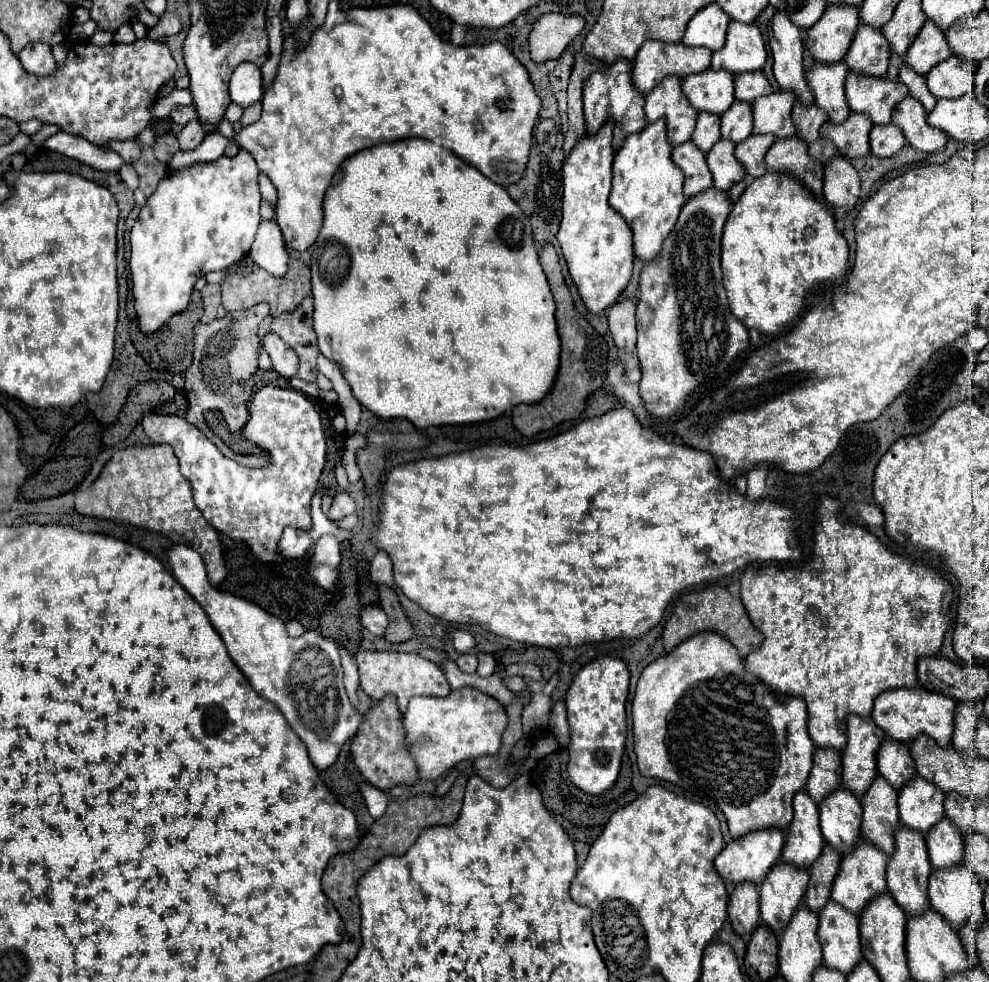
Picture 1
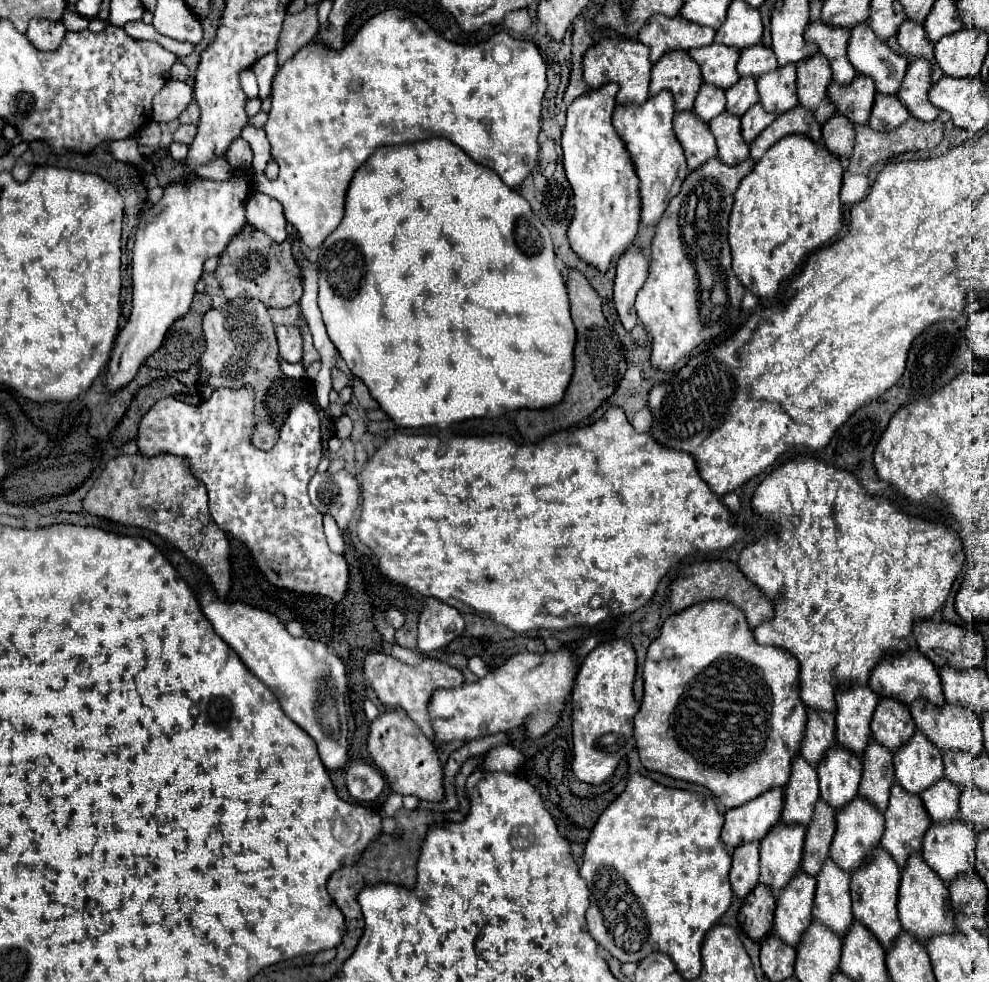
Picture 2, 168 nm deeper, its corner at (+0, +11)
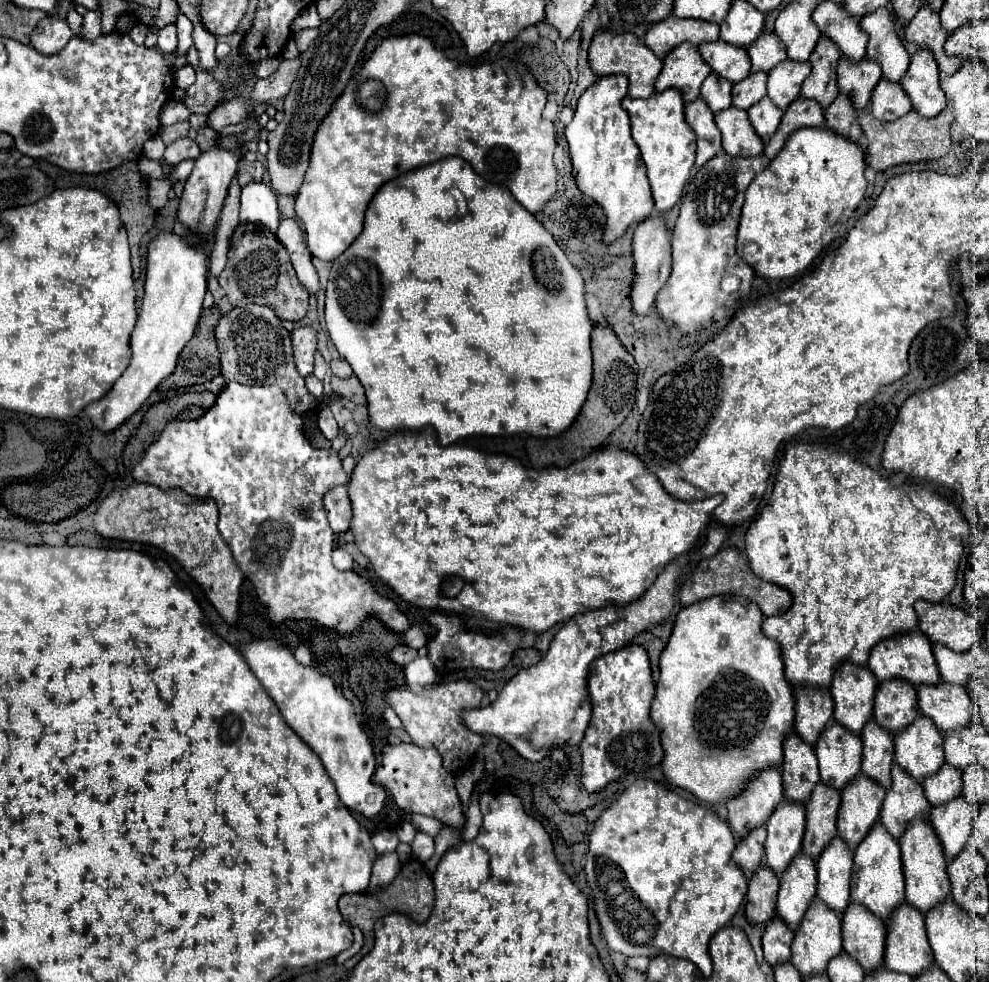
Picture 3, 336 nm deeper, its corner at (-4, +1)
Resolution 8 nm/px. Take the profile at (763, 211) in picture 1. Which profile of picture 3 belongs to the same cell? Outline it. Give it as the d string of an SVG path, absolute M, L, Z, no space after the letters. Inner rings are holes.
M822 126L822 128L802 128L802 130L794 132L794 134L790 136L790 140L786 140L782 152L770 162L770 166L768 166L766 170L762 170L762 172L758 174L758 178L752 180L750 188L746 190L746 202L744 202L744 206L742 206L740 228L738 228L738 244L736 244L738 256L742 256L742 258L756 270L756 274L760 274L760 276L764 276L764 278L768 278L768 280L790 278L790 276L794 276L794 274L806 270L806 268L812 264L812 260L838 236L838 226L840 226L842 222L846 222L846 220L856 212L858 204L864 200L866 190L868 190L868 180L866 180L866 176L864 176L866 168L868 168L868 164L866 164L866 154L864 154L864 150L862 150L856 142L846 140L844 136L838 136L838 132L830 132L830 128L826 128L826 126Z

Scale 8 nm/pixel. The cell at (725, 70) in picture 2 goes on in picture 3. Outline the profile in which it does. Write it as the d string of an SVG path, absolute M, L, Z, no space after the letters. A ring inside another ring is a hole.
M724 40L708 42L698 46L702 58L710 64L710 68L730 82L740 82L750 74L750 56L746 48L734 48L734 44L726 44Z

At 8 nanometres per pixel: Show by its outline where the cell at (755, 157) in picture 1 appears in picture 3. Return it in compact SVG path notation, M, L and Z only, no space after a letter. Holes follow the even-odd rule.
M764 96L758 104L754 104L750 110L748 110L748 116L750 116L750 122L754 126L754 130L758 132L758 136L768 142L774 132L778 130L778 124L782 120L782 110L768 98Z

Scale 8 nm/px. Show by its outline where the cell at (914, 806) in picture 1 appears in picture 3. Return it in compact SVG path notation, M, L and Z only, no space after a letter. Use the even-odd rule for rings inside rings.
M918 716L910 728L896 732L894 736L894 758L896 762L916 780L924 780L944 764L944 736L936 724Z

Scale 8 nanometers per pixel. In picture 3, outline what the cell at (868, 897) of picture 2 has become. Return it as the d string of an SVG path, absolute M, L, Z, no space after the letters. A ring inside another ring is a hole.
M880 820L872 826L868 836L854 850L854 868L852 868L852 884L850 884L852 902L864 904L874 916L888 920L890 912L904 902L904 874L900 862L900 846L890 836L890 832L880 824Z

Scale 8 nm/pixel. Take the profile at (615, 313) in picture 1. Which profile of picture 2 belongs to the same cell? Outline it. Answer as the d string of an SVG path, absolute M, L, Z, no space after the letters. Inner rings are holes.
M632 246L630 254L622 254L616 264L616 278L614 278L614 308L618 318L626 330L632 330L638 324L638 316L634 310L636 292L646 282L648 274L648 260L640 248Z

